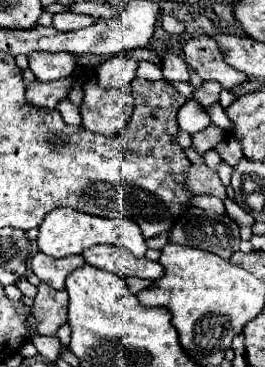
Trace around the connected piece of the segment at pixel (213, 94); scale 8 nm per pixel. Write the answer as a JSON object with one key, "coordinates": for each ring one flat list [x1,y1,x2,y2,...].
{"coordinates":[[203,82,203,86,197,88,193,96,203,106,213,106,213,104,219,102,219,92,221,92,221,84,217,84,217,82]]}

